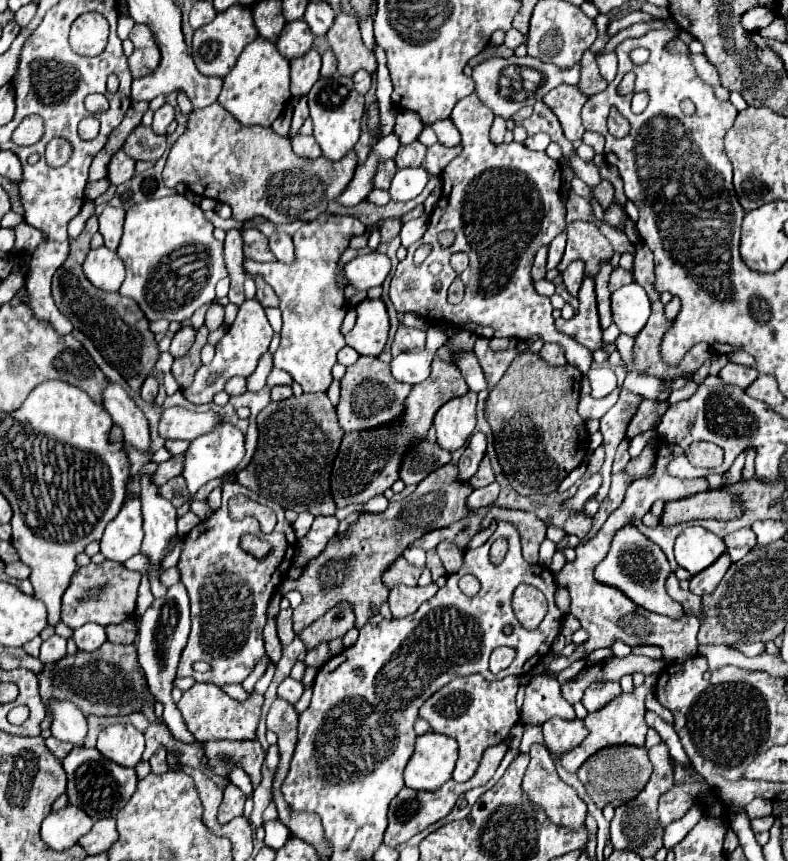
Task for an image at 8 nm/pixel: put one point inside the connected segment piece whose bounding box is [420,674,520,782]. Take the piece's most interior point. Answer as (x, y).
(478, 714)

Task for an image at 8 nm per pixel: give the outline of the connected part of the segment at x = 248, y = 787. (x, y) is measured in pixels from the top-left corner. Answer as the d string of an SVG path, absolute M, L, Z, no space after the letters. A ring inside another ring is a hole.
M236 768L236 770L232 770L232 774L230 774L230 778L232 778L232 782L248 796L248 798L252 798L252 782L248 780L248 776L240 770L240 768Z

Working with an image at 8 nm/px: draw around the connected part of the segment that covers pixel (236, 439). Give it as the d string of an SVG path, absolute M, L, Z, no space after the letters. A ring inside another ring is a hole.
M220 422L220 426L216 426L216 430L194 438L188 446L188 450L184 452L184 470L182 476L188 484L190 494L196 494L200 490L200 486L204 486L206 482L224 476L230 470L236 470L236 466L240 464L244 456L244 434L230 422Z

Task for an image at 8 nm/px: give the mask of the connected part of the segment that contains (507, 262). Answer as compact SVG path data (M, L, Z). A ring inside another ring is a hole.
M470 94L462 98L452 114L450 114L454 126L458 128L462 136L462 152L444 168L442 172L442 196L438 202L438 208L432 212L428 220L426 234L408 248L406 260L402 260L394 272L394 278L390 282L390 298L394 302L394 308L400 314L414 312L426 320L434 322L446 322L460 330L474 332L482 338L516 338L516 340L528 340L534 334L540 334L546 342L558 342L564 346L564 334L560 334L554 328L552 318L552 304L550 298L536 294L530 270L534 264L534 256L540 246L548 246L564 228L566 228L566 206L560 194L562 176L560 176L560 164L554 162L546 152L532 152L524 144L510 142L494 146L488 138L488 130L492 126L494 114L488 110L476 94ZM442 230L456 232L456 240L450 248L442 248L438 244L438 234ZM430 244L430 256L422 266L414 266L412 256L418 246ZM456 252L469 253L469 266L466 273L460 274L460 278L466 284L466 294L460 304L448 304L446 290L452 284L452 280L458 276L454 268L450 266L450 256ZM434 282L440 282L440 292L434 292Z

